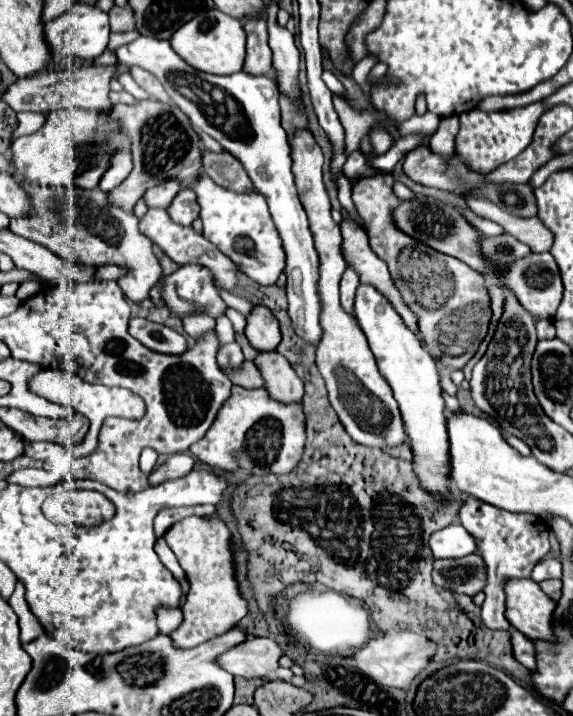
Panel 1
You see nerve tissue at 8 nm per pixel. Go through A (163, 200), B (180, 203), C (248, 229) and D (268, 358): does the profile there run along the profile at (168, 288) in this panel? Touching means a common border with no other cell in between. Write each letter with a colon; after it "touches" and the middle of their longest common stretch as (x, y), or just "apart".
A: apart
B: apart
C: apart
D: apart

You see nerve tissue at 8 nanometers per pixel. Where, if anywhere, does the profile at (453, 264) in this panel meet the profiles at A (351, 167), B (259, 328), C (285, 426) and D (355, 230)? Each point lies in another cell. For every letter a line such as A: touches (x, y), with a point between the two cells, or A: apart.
A: touches (366, 177)
B: apart
C: apart
D: touches (391, 278)

